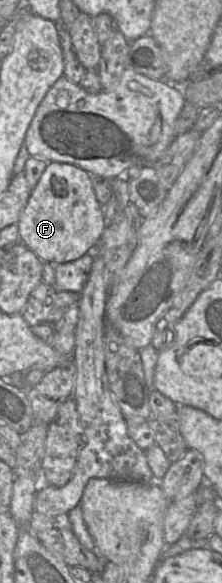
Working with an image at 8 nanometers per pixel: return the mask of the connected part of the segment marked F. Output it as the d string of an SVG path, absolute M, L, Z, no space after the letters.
M62 162L47 164L18 222L20 242L43 262L52 265L93 253L106 225L103 205L96 198L92 176L76 165Z

